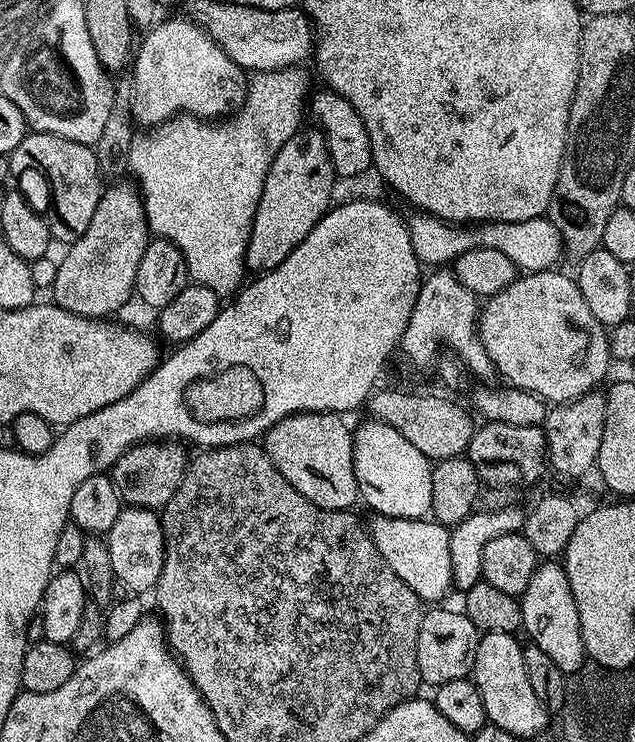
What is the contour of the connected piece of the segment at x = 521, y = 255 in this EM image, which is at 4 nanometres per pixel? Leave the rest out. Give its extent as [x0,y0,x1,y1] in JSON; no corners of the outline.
[407,214,564,274]

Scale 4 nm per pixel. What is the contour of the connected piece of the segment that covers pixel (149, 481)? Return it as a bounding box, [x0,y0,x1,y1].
[112,442,189,510]

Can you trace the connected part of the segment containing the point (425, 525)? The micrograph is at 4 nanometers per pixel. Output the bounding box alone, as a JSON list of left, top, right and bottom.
[366,515,454,602]

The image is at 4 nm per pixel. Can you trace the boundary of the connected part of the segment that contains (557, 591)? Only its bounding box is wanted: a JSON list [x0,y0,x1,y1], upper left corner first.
[519,563,586,674]

